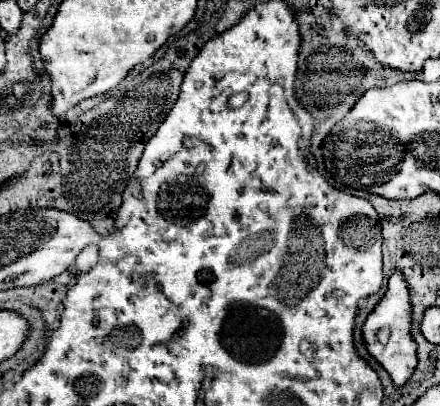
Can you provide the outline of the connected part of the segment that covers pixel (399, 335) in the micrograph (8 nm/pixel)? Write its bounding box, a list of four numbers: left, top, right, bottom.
[364,271,418,385]

